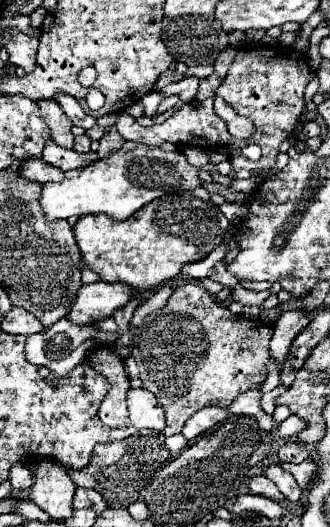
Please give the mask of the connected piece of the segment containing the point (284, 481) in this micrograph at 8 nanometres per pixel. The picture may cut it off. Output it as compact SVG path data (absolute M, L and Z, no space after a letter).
M267 466L267 468L263 470L263 474L279 486L279 490L283 492L283 496L285 496L289 502L299 502L299 500L301 500L303 490L297 486L297 482L295 482L295 478L293 478L291 472L283 470L281 466Z

